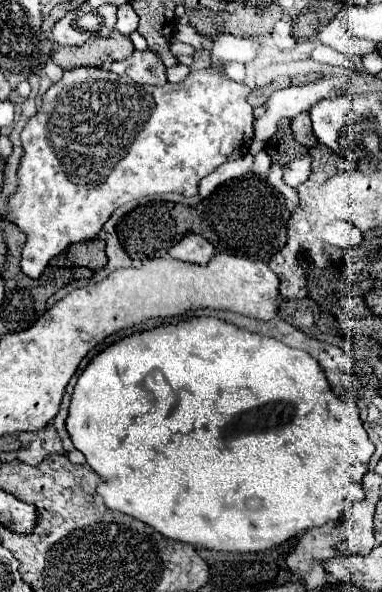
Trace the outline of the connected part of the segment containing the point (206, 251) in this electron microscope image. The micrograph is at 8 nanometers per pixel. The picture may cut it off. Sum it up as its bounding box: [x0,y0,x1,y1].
[169,233,215,265]

